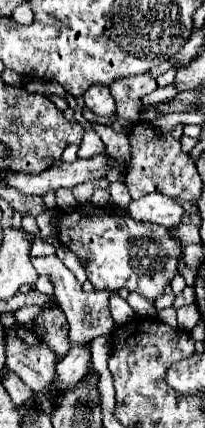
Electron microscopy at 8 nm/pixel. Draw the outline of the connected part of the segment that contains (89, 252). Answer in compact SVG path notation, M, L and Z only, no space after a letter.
M88 202L72 212L58 212L56 228L60 242L80 258L96 290L126 288L130 294L138 292L148 302L154 302L178 272L176 258L182 254L182 246L168 236L164 226L134 222L130 216L118 216Z

